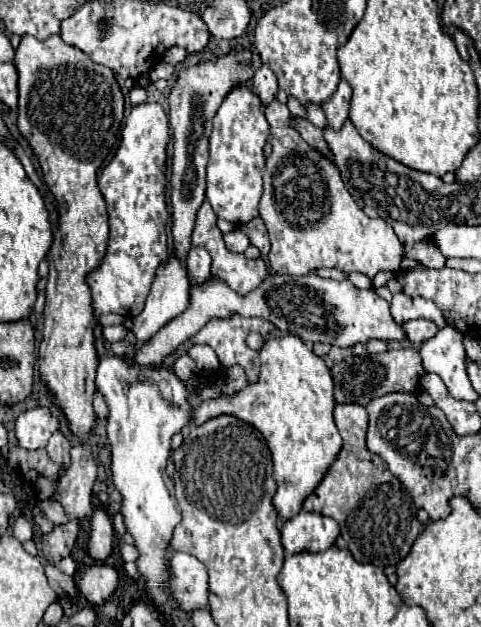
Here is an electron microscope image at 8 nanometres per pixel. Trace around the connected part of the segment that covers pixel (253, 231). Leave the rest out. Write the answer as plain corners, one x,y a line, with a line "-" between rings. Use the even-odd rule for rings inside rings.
254,217
250,223
242,225
240,229
250,237
250,243
260,249
262,259
266,259
266,255
270,253
270,239
268,239
268,231
266,231
266,225
262,223
262,219

